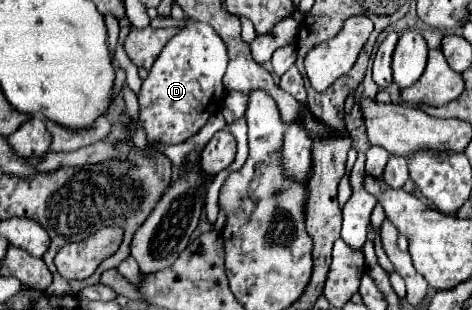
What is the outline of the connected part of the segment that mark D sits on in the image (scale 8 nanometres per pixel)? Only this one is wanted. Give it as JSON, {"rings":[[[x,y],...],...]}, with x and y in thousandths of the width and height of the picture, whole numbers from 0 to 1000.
{"rings":[[[407,71],[390,84],[369,123],[356,129],[339,181],[331,187],[318,245],[305,258],[301,290],[292,303],[297,329],[297,406],[309,419],[314,458],[343,458],[352,471],[360,465],[386,465],[403,439],[411,439],[436,394],[441,381],[462,355],[462,335],[475,323],[475,271],[470,245],[479,232],[483,206],[483,174],[470,123],[432,71]]]}

